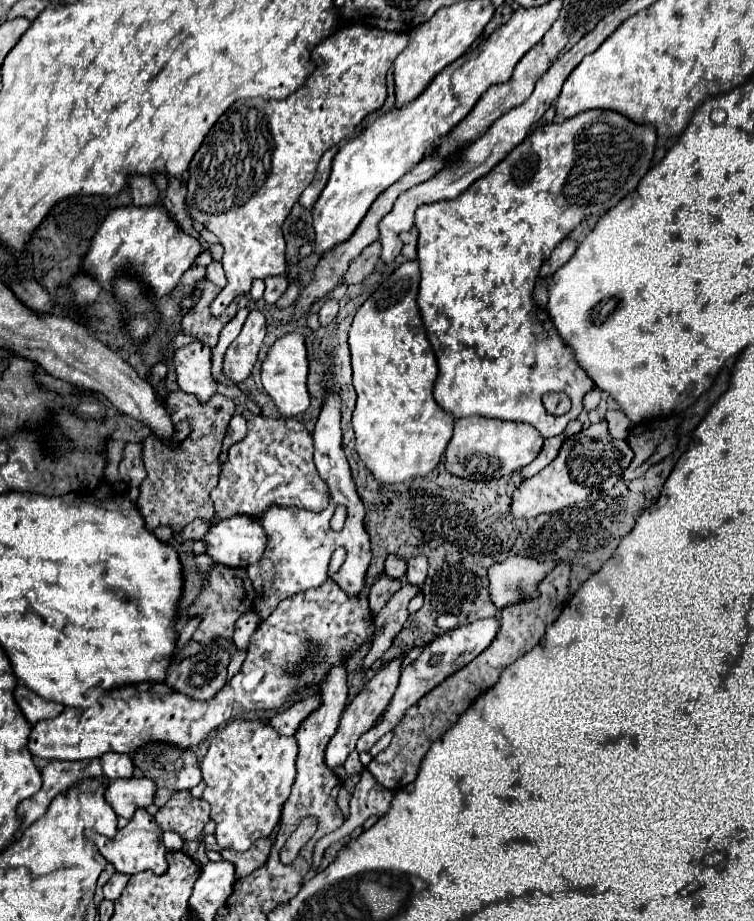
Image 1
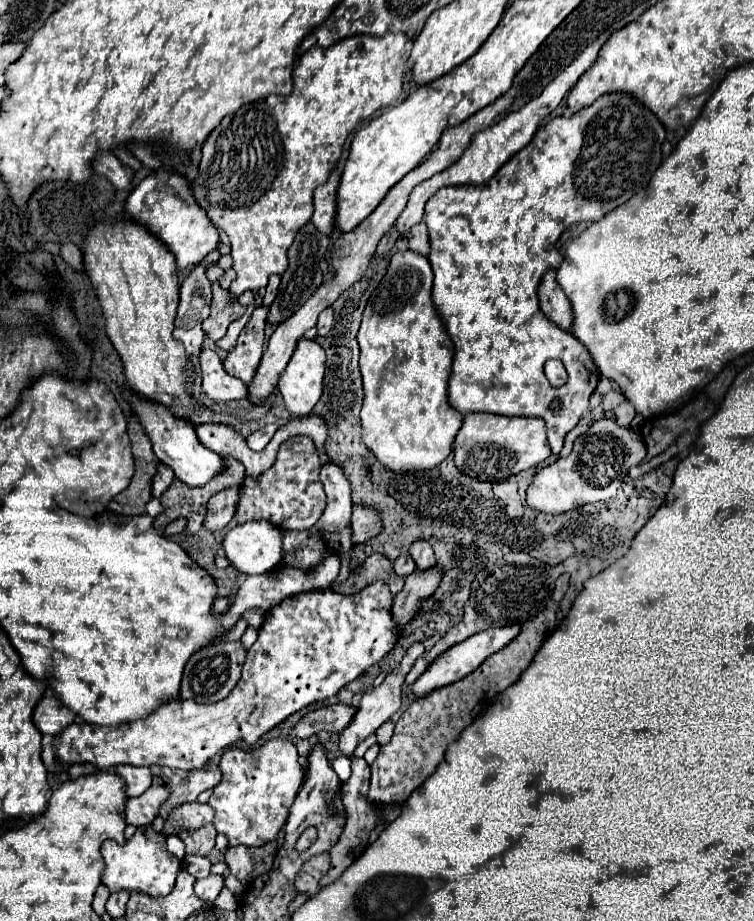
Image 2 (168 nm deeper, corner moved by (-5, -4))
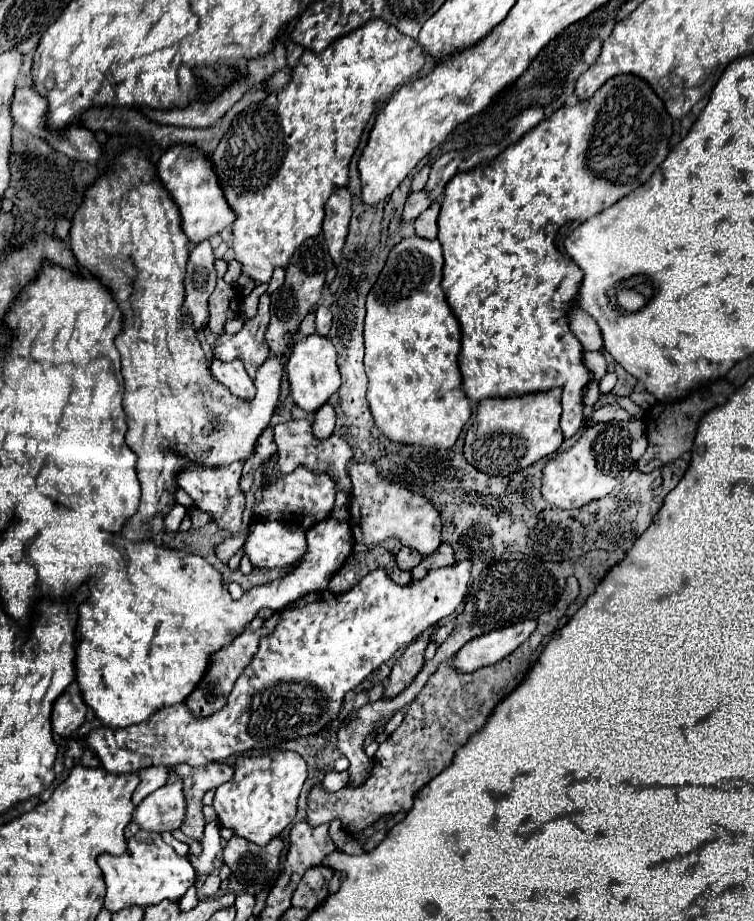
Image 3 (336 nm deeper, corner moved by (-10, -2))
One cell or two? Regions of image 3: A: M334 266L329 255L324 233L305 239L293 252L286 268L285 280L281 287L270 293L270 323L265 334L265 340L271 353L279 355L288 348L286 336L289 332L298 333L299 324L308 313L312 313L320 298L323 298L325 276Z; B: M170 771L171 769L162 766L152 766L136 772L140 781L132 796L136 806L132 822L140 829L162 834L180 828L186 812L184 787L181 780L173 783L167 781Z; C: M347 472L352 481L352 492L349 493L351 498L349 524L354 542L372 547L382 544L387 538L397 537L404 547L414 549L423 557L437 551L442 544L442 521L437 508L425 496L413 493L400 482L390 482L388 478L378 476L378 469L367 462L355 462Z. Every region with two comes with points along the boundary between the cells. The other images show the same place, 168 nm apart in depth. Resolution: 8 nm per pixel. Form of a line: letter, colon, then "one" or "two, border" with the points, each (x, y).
A: one
B: two, border (168, 782), (153, 790), (136, 806)
C: one

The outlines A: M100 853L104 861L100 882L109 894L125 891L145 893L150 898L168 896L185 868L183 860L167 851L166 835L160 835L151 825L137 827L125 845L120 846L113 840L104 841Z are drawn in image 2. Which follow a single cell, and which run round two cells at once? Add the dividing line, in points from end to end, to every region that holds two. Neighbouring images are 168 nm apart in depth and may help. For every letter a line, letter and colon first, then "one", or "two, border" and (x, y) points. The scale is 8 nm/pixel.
A: one

